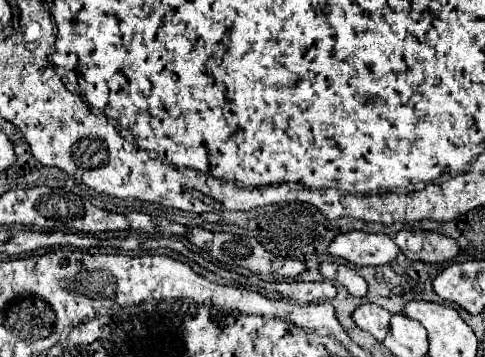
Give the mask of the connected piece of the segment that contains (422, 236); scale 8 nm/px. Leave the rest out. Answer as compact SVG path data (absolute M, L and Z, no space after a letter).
M400 231L394 235L394 241L412 261L442 263L454 259L460 251L456 239L432 231Z

